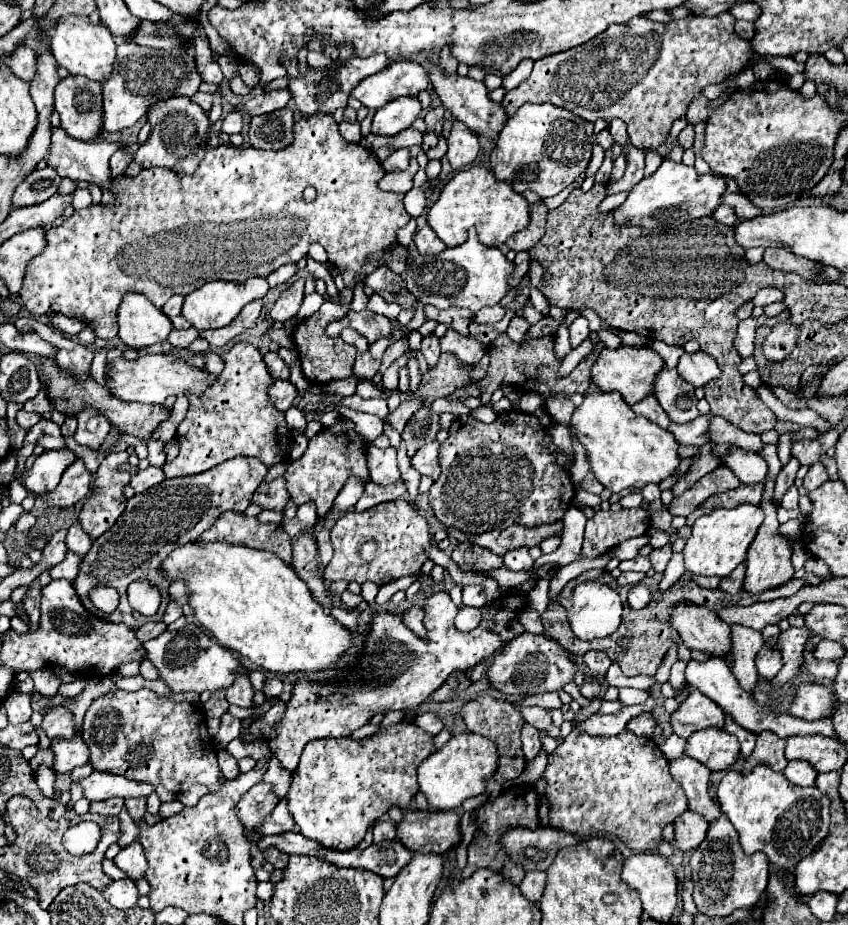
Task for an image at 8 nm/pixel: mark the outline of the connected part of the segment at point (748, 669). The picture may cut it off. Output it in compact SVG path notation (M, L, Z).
M732 626L732 672L740 680L740 686L748 692L752 692L758 682L754 658L762 646L764 638L760 632L744 626Z

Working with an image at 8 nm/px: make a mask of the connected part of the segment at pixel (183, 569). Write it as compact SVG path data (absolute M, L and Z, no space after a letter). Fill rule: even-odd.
M198 540L170 552L160 568L170 584L176 580L182 580L186 584L188 604L192 606L194 618L202 624L202 628L208 630L220 646L264 668L264 672L280 676L290 672L326 670L352 644L352 634L324 612L324 608L312 598L306 582L302 582L286 562L274 556L274 552L222 542L202 544Z

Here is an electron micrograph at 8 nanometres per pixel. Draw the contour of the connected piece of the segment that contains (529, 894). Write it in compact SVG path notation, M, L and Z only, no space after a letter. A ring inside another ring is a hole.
M528 872L520 884L520 892L534 904L540 902L546 888L546 872Z

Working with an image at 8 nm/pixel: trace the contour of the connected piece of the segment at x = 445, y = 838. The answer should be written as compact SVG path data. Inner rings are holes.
M408 810L396 830L408 850L422 854L444 854L462 842L460 816L454 810Z

